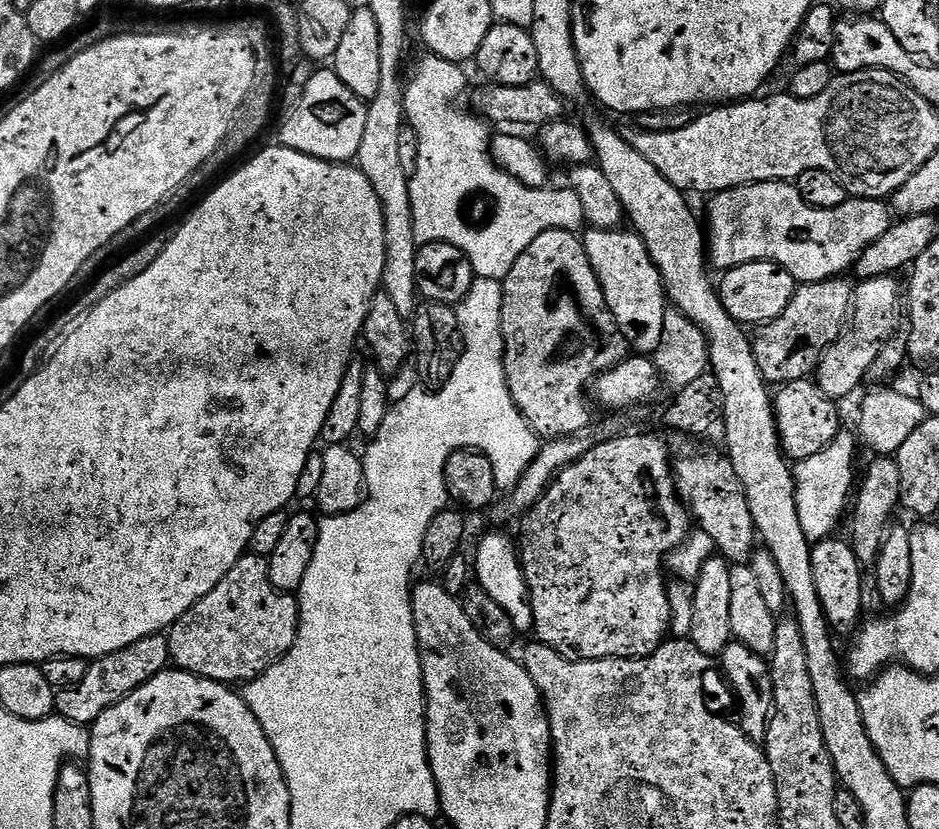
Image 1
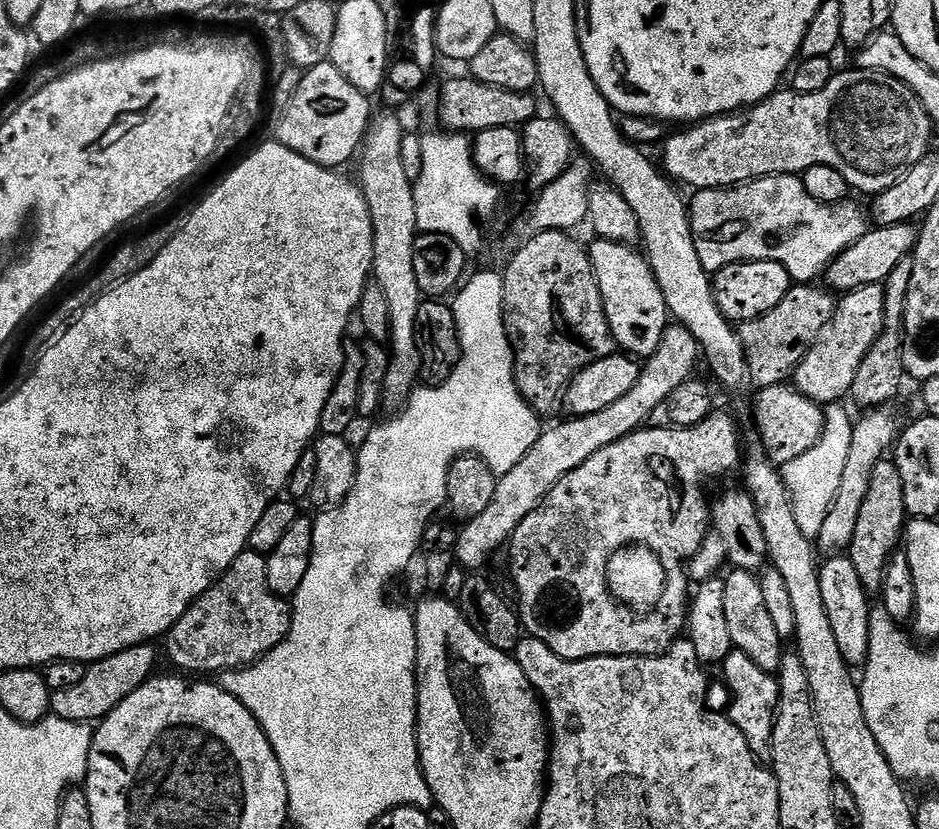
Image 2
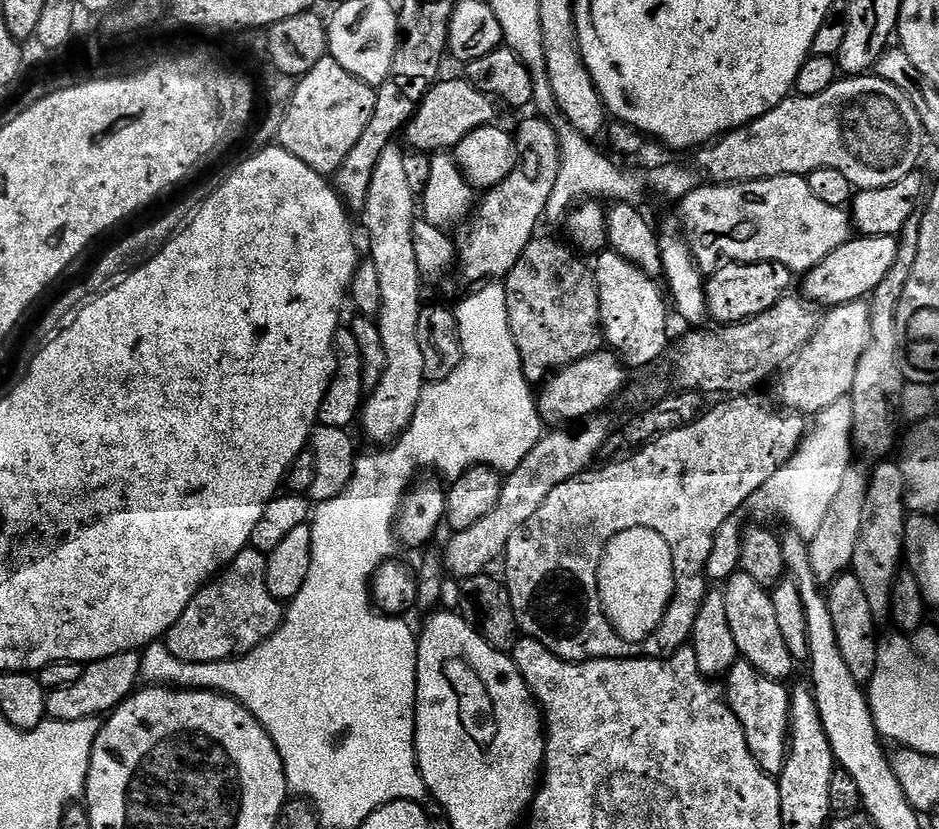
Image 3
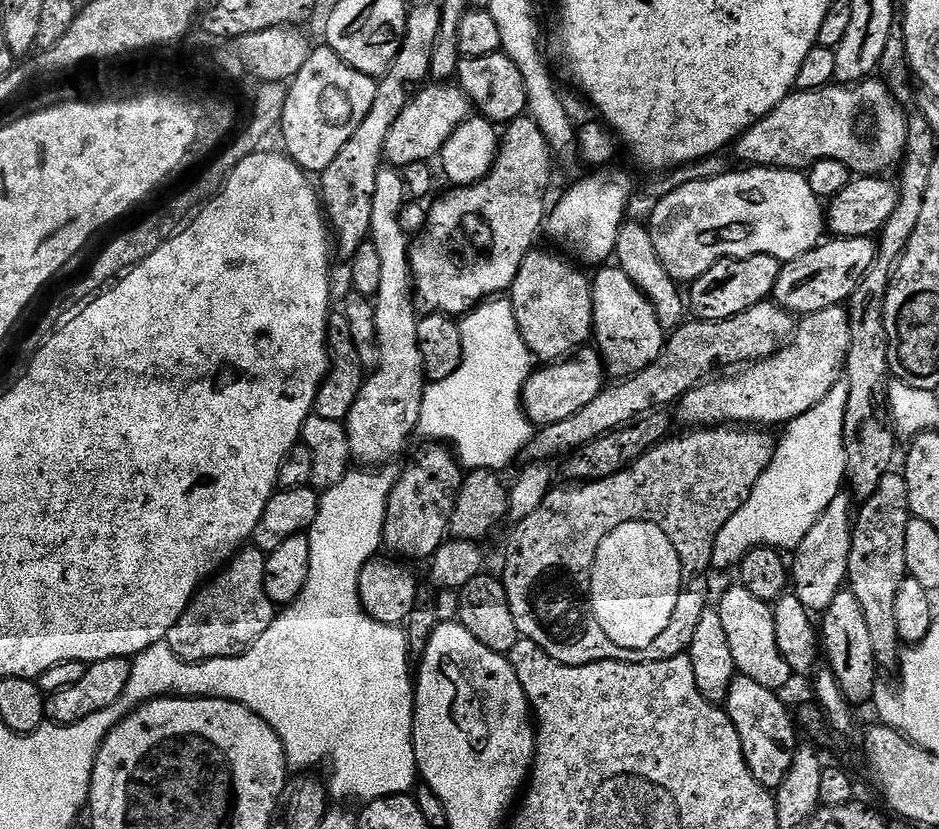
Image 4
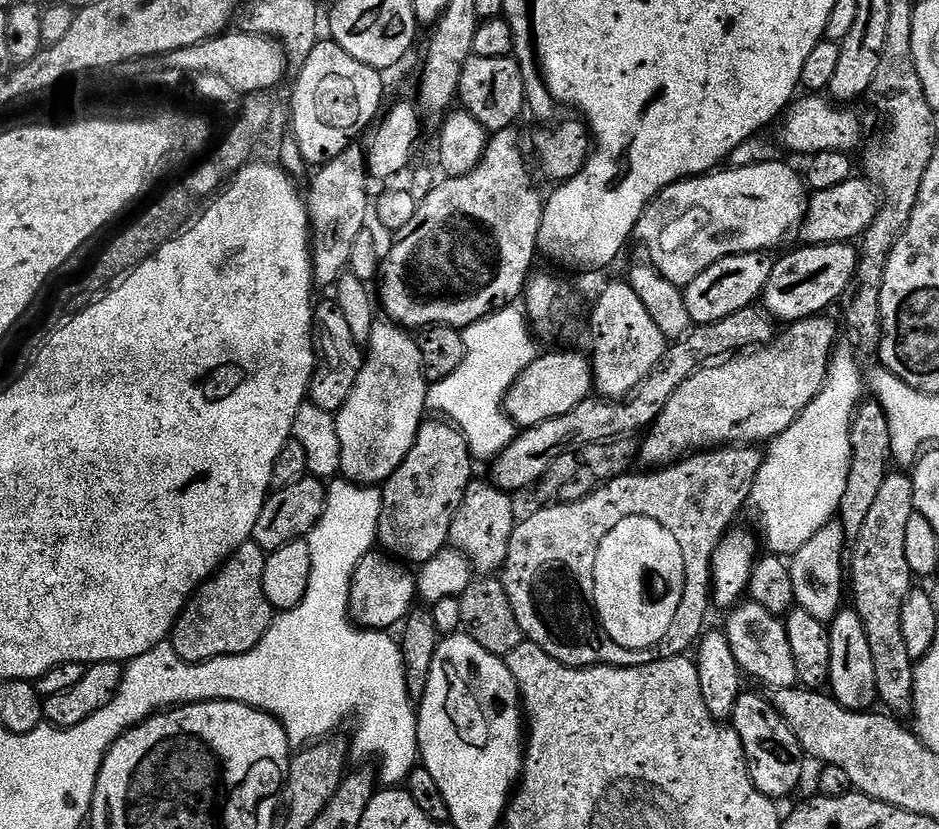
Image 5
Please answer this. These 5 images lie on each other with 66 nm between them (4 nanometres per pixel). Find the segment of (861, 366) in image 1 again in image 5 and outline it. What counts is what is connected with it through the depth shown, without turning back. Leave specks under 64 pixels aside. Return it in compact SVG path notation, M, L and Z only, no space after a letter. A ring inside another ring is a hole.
M821 314L789 323L785 327L788 329L771 342L729 355L719 362L709 362L686 378L686 382L670 394L670 402L666 402L662 414L658 414L652 427L640 440L639 463L644 466L667 466L701 450L721 446L760 446L782 435L802 415L806 406L814 402L828 377L828 364L838 343L836 328L828 318Z

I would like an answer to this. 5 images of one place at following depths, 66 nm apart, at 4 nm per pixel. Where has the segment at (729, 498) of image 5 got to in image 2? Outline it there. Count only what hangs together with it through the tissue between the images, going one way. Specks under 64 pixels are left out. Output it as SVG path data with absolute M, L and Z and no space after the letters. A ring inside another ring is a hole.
M788 382L759 389L758 395L756 424L760 427L760 436L764 439L765 446L768 447L767 459L777 466L783 466L814 450L824 433L825 409L821 405L803 396L799 388ZM714 410L698 426L690 426L689 428L653 428L645 426L632 432L626 438L622 438L618 442L598 450L598 454L593 454L590 458L586 458L586 462L582 462L582 466L578 466L578 470L570 470L570 474L566 474L566 478L562 478L562 482L558 482L558 486L554 486L554 490L550 490L550 494L546 494L546 498L530 513L526 518L526 522L522 522L522 526L518 526L518 530L514 530L510 541L510 549L512 548L512 580L516 583L516 596L520 599L518 615L523 631L531 639L546 642L546 646L550 646L550 650L554 650L554 654L558 654L563 660L588 660L591 656L608 656L608 650L614 650L614 656L625 655L629 648L612 636L614 634L612 628L614 628L616 612L610 608L610 604L606 604L606 598L602 598L604 566L606 566L608 556L622 542L648 538L652 542L650 546L654 546L664 556L664 564L668 568L670 578L668 578L668 594L666 594L664 602L660 604L660 608L644 624L644 640L636 643L634 652L637 656L659 656L667 652L677 640L681 639L688 619L690 607L690 588L688 592L688 587L690 587L690 581L686 571L686 561L691 557L693 551L702 547L704 541L709 539L710 536L710 504L708 508L708 496L704 493L704 476L728 476L736 467L738 467L737 469L741 467L741 464L739 464L740 432L736 429L736 420L728 412Z

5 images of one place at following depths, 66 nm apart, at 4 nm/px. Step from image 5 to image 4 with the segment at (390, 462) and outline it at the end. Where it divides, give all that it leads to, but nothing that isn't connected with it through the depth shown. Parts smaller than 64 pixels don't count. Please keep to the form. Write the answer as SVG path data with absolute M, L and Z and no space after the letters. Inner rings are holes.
M391 166L381 167L372 197L374 214L370 242L382 260L382 282L374 297L374 326L377 327L380 361L365 379L346 427L352 458L357 465L388 466L416 432L426 381L422 350L418 350L418 310L412 295L412 267L408 264L410 236L400 225L400 211L406 201L403 175Z

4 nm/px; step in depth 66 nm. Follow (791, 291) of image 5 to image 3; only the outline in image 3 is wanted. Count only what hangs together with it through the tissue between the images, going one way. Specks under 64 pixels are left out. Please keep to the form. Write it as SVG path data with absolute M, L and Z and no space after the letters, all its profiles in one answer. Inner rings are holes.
M857 235L838 246L838 250L826 254L826 258L822 258L809 272L803 273L801 280L804 281L801 282L799 291L805 300L817 305L824 304L823 306L864 300L871 296L878 282L882 282L882 278L890 272L890 266L896 261L899 249L895 236Z

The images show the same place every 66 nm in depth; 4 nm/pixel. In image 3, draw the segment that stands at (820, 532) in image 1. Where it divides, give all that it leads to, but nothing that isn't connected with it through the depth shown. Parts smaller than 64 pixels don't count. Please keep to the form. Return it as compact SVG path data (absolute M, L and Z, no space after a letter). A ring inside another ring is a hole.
M847 399L826 406L826 410L815 413L813 422L805 431L804 440L796 453L771 476L762 489L762 497L793 528L800 538L810 538L822 526L834 493L838 491L840 476L846 474L854 460L852 443L852 405Z

